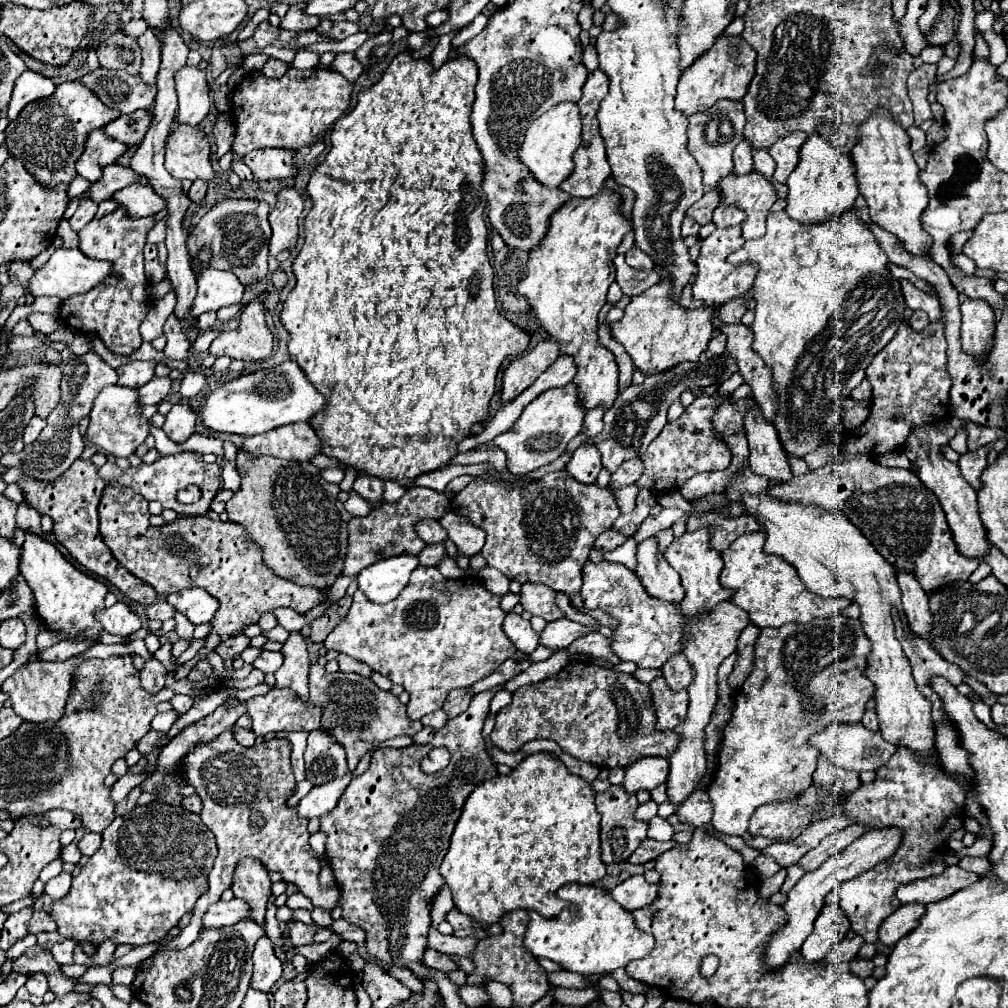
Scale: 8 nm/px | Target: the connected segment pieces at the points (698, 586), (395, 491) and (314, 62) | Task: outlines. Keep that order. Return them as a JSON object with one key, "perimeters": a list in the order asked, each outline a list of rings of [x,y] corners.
{"perimeters":[[[[698,530],[698,532],[686,532],[682,538],[676,538],[668,550],[666,550],[666,560],[668,564],[680,574],[682,586],[686,590],[686,598],[682,600],[682,612],[688,618],[700,618],[702,614],[708,614],[718,606],[720,602],[726,602],[734,596],[732,590],[726,590],[718,582],[718,574],[722,570],[722,558],[720,552],[710,548],[708,542],[708,530]]],[[[388,480],[384,488],[384,502],[398,502],[404,496],[404,488],[398,482]]],[[[300,50],[292,62],[293,67],[298,69],[316,68],[319,64],[319,57],[320,55],[315,52]]]]}

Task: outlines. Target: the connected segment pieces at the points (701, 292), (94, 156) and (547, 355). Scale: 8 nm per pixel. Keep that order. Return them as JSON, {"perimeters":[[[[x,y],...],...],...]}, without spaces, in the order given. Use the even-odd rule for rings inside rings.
{"perimeters":[[[[732,226],[726,230],[714,230],[708,238],[702,240],[702,250],[700,250],[700,258],[696,260],[698,264],[698,274],[694,278],[692,284],[692,298],[694,300],[702,300],[706,304],[726,304],[736,296],[744,296],[754,282],[754,272],[756,266],[754,264],[742,264],[742,266],[732,266],[726,262],[726,258],[736,252],[740,246],[744,244],[744,238],[740,236],[740,226]]],[[[94,130],[86,140],[86,150],[76,162],[76,172],[88,182],[96,182],[102,176],[104,166],[114,164],[128,152],[128,146],[106,136],[102,130]]],[[[538,342],[534,350],[522,356],[522,360],[512,360],[508,370],[502,378],[502,402],[512,400],[520,392],[524,392],[548,366],[552,366],[558,360],[558,348],[556,342]]]]}

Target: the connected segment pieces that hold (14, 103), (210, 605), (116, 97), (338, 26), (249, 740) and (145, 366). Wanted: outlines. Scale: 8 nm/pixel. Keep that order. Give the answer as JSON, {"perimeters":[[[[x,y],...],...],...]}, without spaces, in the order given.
{"perimeters":[[[[26,70],[16,80],[16,86],[14,86],[14,92],[12,92],[12,100],[8,104],[8,118],[14,120],[26,104],[50,96],[54,92],[54,88],[56,86],[54,86],[54,82],[50,78],[44,78],[42,74]]],[[[188,588],[188,590],[180,590],[174,592],[166,598],[178,612],[182,612],[194,626],[204,624],[204,622],[212,622],[216,610],[218,610],[218,600],[208,596],[208,592],[204,592],[202,588]]],[[[104,70],[86,74],[80,78],[84,86],[88,86],[96,96],[110,108],[120,110],[122,114],[130,114],[138,108],[150,108],[156,100],[156,86],[148,86],[140,80],[140,76],[130,76],[124,70]]],[[[343,21],[339,23],[334,23],[331,31],[325,33],[325,35],[335,38],[336,41],[341,41],[350,35],[358,33],[359,31],[360,29],[357,24]]],[[[232,728],[230,730],[234,734],[234,738],[242,744],[242,746],[252,746],[254,740],[256,740],[256,734],[252,730],[246,730],[246,728]]],[[[130,362],[126,366],[120,366],[118,372],[118,384],[128,388],[140,388],[154,376],[154,362]]]]}

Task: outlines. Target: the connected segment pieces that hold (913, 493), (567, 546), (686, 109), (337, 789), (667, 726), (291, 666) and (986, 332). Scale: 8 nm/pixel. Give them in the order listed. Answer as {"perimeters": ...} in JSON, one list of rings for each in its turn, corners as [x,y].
{"perimeters":[[[[840,454],[840,462],[818,468],[790,482],[770,486],[770,494],[784,502],[816,504],[826,510],[842,510],[854,526],[874,544],[896,570],[912,572],[926,594],[952,582],[964,582],[978,568],[980,560],[968,560],[956,552],[944,510],[912,470],[884,468],[862,454]]],[[[566,470],[549,474],[545,487],[550,494],[554,490],[554,496],[542,496],[546,494],[546,488],[538,484],[530,484],[526,490],[504,490],[495,484],[475,479],[462,492],[458,492],[456,498],[452,498],[452,510],[466,515],[474,526],[488,534],[482,548],[482,556],[486,558],[488,566],[500,570],[506,578],[520,584],[536,582],[550,586],[554,592],[566,594],[578,612],[592,616],[600,626],[616,630],[616,618],[602,610],[588,610],[582,604],[580,586],[582,566],[588,560],[596,536],[612,528],[614,520],[620,516],[618,504],[608,488],[580,484]]],[[[720,36],[712,46],[712,50],[700,56],[700,60],[696,60],[696,64],[692,64],[692,68],[688,68],[688,72],[682,74],[678,82],[676,110],[690,116],[712,108],[718,100],[742,100],[750,80],[754,78],[754,66],[756,66],[756,52],[742,36],[736,38]]],[[[346,772],[340,778],[314,786],[310,790],[310,794],[300,800],[298,816],[300,818],[320,818],[324,812],[330,812],[336,806],[336,800],[340,800],[340,796],[344,794],[344,790],[352,778],[354,778],[352,772]]],[[[664,678],[650,682],[650,694],[654,698],[654,710],[658,716],[658,730],[674,730],[688,710],[688,692],[672,692],[666,688]]],[[[290,632],[288,640],[282,646],[284,664],[276,670],[276,686],[292,688],[302,700],[308,700],[308,650],[306,640],[300,632]]],[[[966,300],[960,306],[960,312],[962,312],[962,328],[960,328],[962,352],[974,358],[984,356],[992,348],[996,330],[992,306],[984,300]]]]}

